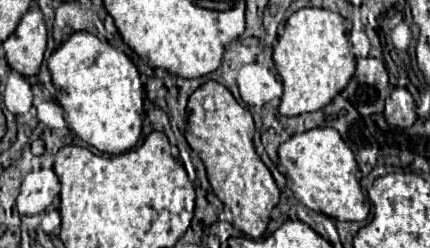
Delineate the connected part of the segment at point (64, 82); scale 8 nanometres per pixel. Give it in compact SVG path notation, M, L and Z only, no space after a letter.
M77 31L49 57L49 71L57 91L57 101L67 115L69 129L81 137L85 143L95 147L101 153L125 153L133 149L141 137L143 125L143 83L139 79L139 71L135 63L119 49L111 47L107 41L99 41L89 31Z

